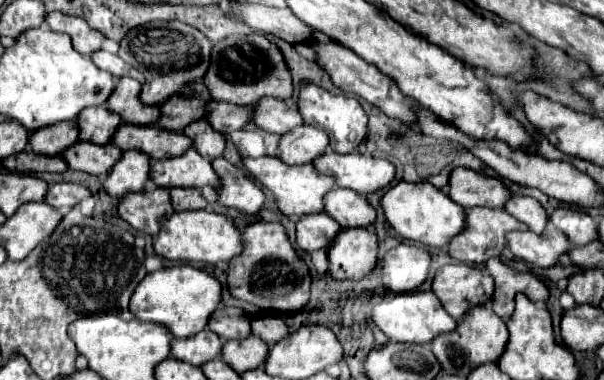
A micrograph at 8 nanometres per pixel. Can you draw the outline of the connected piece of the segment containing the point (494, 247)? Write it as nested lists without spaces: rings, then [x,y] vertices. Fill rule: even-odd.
[[[473,207],[465,211],[465,227],[461,233],[457,233],[449,245],[445,247],[447,253],[463,263],[471,263],[471,265],[481,265],[485,263],[489,257],[497,257],[501,253],[501,247],[505,245],[505,233],[513,231],[513,229],[527,229],[521,221],[517,221],[515,217],[511,217],[509,213],[505,213],[503,209],[489,209],[489,207]]]

